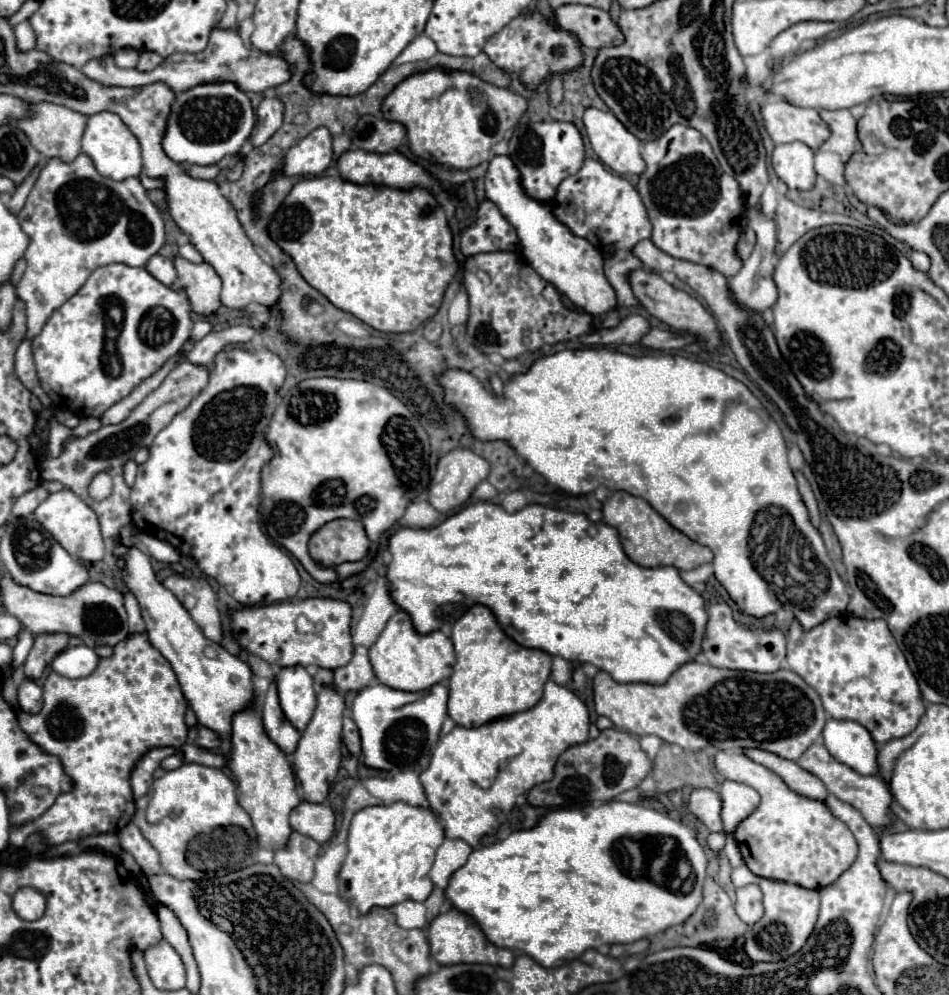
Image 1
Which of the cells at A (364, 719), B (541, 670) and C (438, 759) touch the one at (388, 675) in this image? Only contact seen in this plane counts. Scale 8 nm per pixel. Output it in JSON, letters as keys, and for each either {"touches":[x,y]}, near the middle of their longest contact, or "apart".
{"A":{"touches":[408,690]},"B":{"touches":[454,660]},"C":"apart"}

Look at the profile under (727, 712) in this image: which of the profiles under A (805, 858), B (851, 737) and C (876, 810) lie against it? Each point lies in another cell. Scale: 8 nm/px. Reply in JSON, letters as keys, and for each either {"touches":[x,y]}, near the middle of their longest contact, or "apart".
{"A":{"touches":[729,749]},"B":{"touches":[822,728]},"C":{"touches":[808,748]}}

